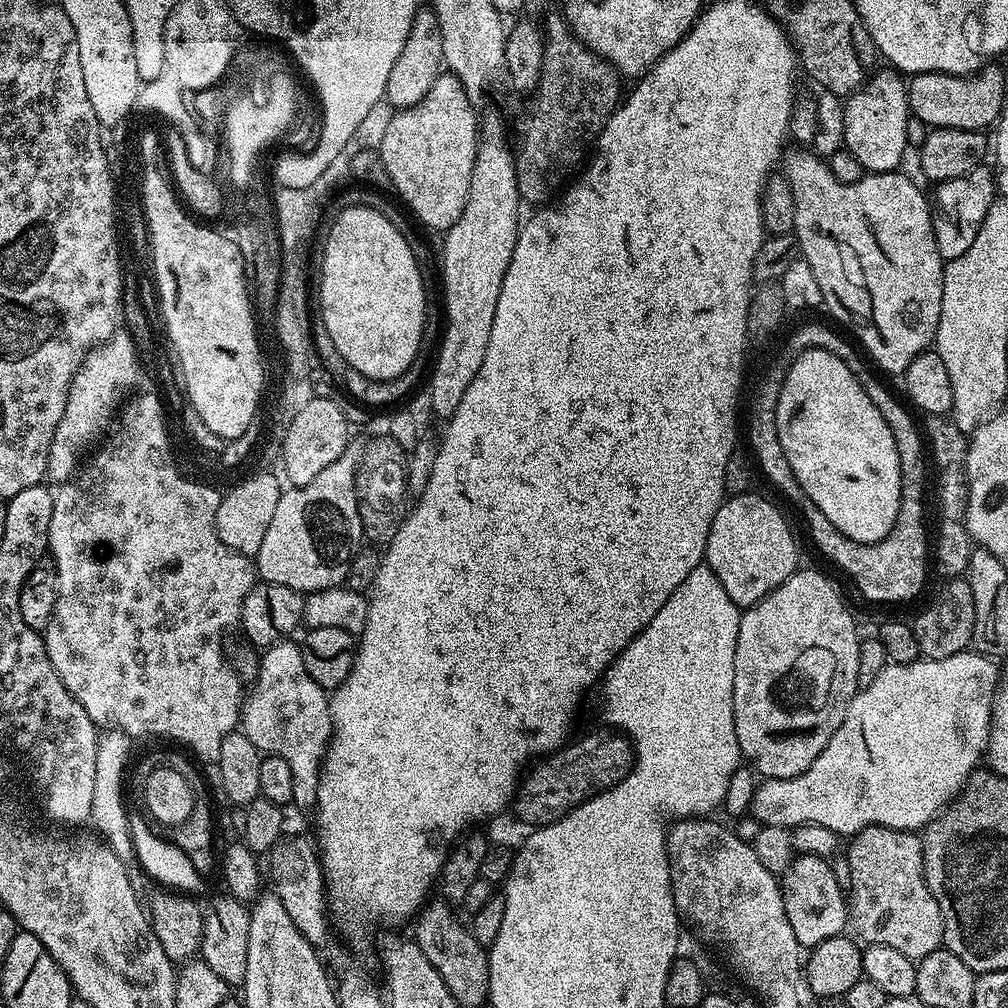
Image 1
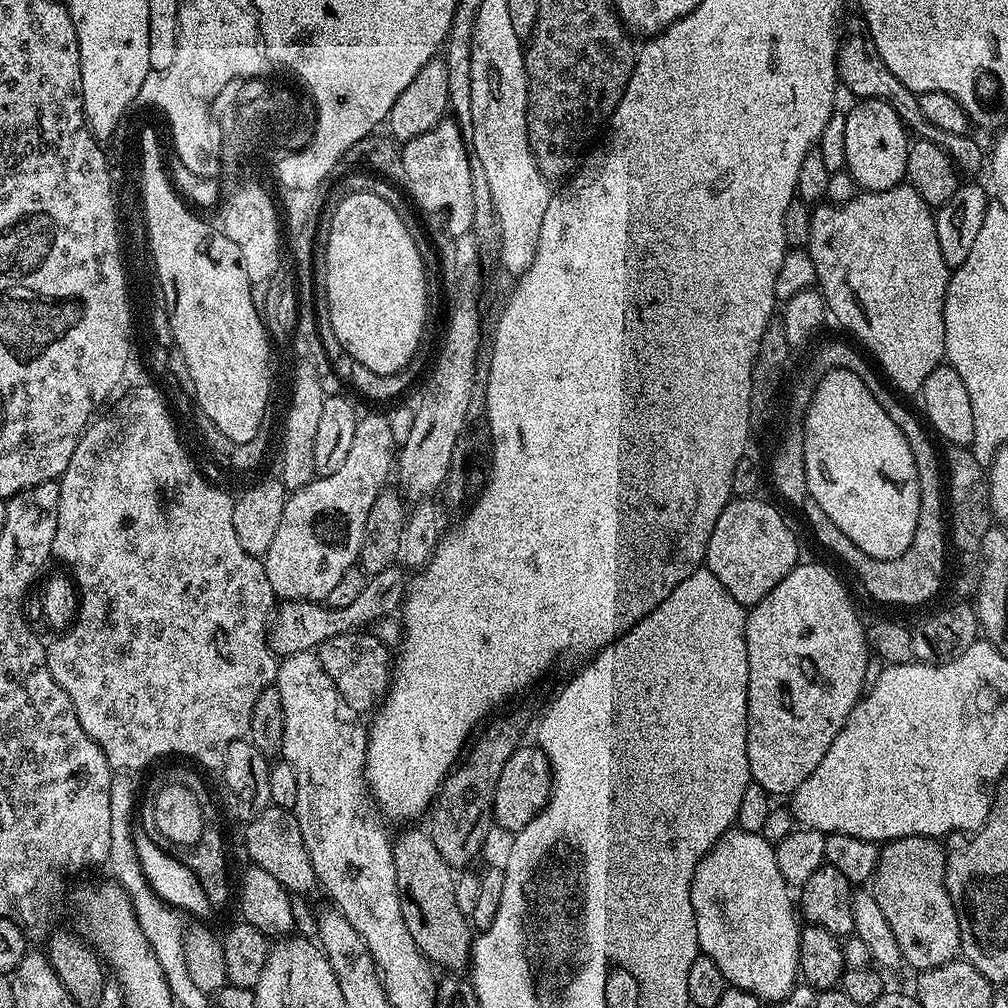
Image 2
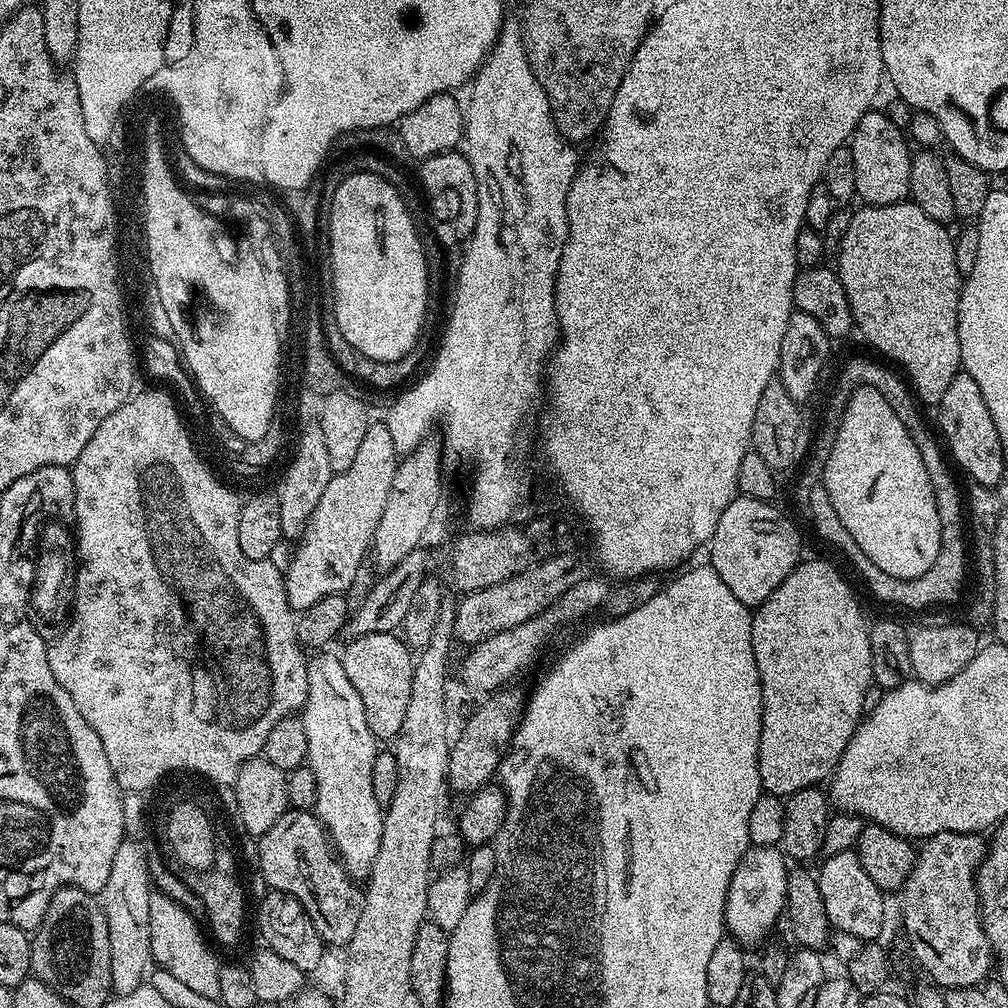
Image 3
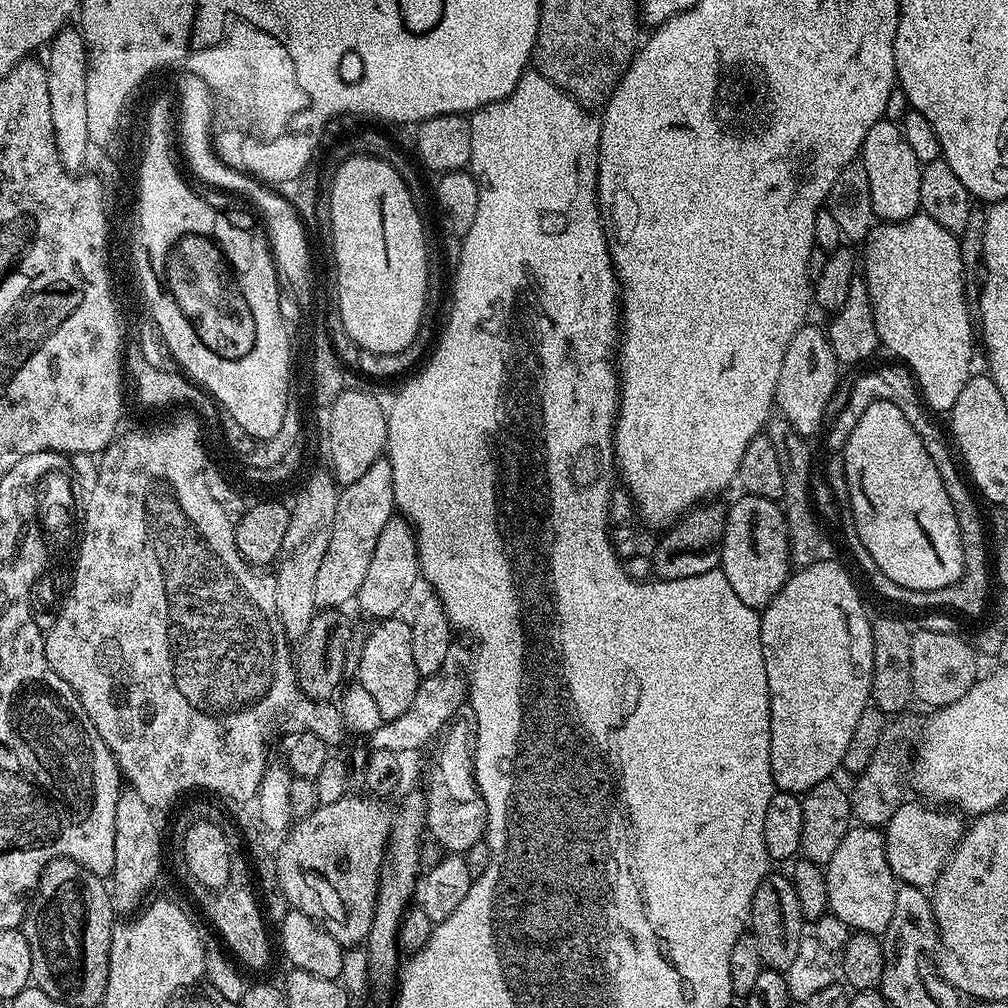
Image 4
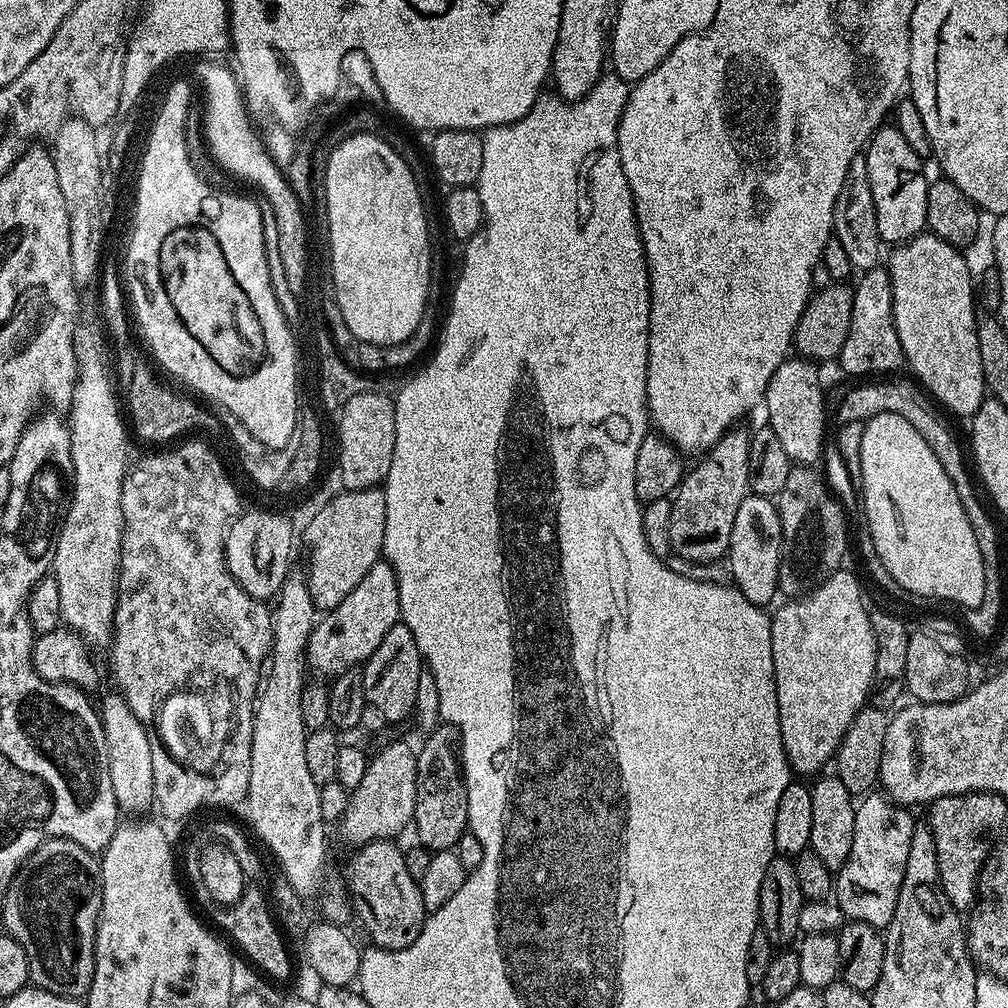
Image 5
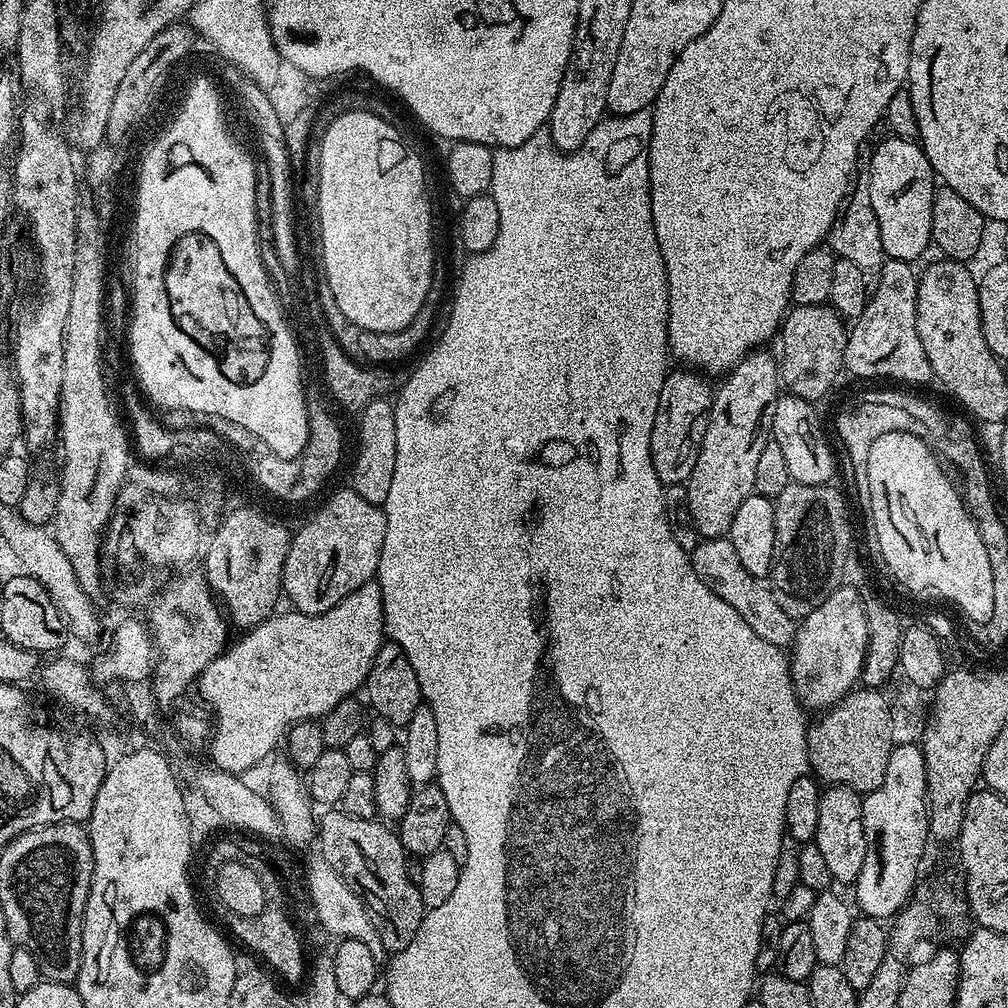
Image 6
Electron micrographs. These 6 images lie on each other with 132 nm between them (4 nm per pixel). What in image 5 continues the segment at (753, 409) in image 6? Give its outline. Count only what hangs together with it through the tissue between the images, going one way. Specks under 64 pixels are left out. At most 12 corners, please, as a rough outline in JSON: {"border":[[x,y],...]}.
{"border":[[746,431],[727,432],[671,497],[671,551],[728,555],[750,494]]}

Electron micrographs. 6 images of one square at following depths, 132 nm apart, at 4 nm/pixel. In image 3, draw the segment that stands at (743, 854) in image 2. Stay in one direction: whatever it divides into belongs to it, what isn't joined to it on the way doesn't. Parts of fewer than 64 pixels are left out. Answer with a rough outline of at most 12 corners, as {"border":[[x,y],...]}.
{"border":[[749,847],[732,875],[724,926],[741,945],[781,923],[789,865]]}

